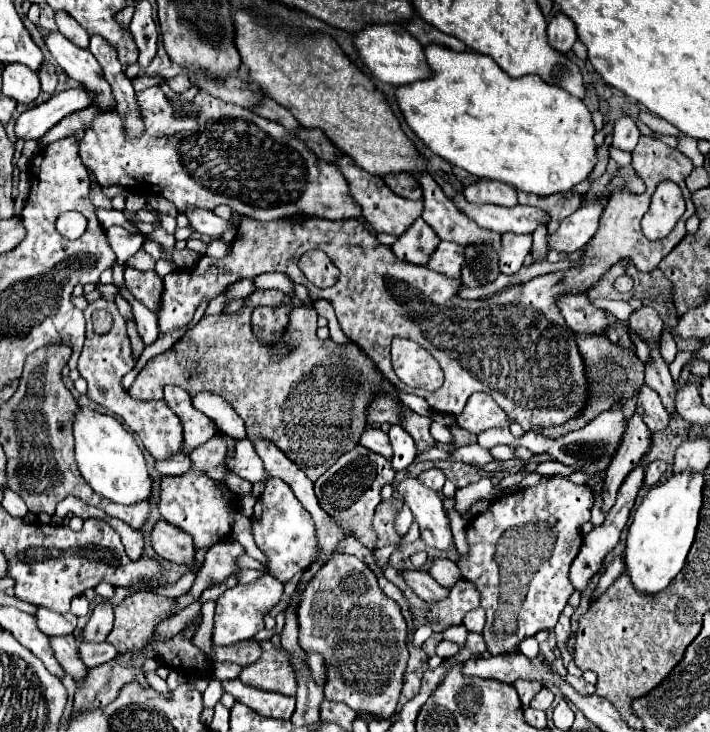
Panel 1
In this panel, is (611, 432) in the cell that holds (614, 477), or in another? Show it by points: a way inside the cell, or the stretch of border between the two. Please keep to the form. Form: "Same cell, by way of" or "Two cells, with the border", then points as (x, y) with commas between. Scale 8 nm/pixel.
Two cells, with the border (605, 471), (609, 468), (610, 461), (613, 460), (613, 456), (617, 454), (617, 450), (621, 446), (621, 438), (625, 434), (627, 420)

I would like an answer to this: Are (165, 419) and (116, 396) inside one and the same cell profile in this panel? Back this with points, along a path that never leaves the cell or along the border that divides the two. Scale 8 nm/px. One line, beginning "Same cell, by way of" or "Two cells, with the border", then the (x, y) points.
Same cell, by way of (157, 425), (146, 419)

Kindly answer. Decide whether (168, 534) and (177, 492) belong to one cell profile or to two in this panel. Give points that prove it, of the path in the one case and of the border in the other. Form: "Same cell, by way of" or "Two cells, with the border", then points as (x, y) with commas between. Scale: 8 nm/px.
Two cells, with the border (162, 519), (165, 519), (166, 521), (168, 521), (168, 523), (174, 525), (174, 527), (182, 529), (184, 533), (187, 533), (192, 538), (195, 552)

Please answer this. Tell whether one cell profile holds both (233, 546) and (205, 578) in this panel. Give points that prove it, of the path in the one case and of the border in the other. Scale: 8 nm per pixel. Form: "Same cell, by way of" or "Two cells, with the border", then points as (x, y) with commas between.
Same cell, by way of (211, 558)

